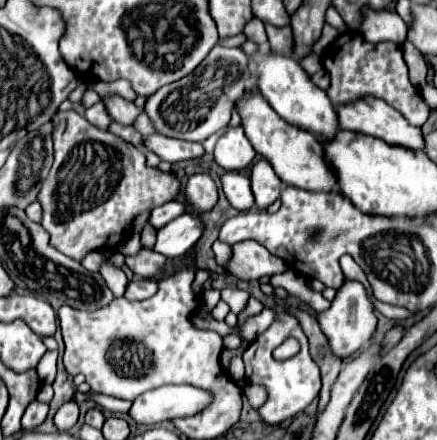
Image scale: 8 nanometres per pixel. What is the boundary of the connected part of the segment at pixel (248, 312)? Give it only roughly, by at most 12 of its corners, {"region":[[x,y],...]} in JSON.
{"region":[[249,299],[247,309],[239,315],[239,323],[263,311],[263,303]]}

